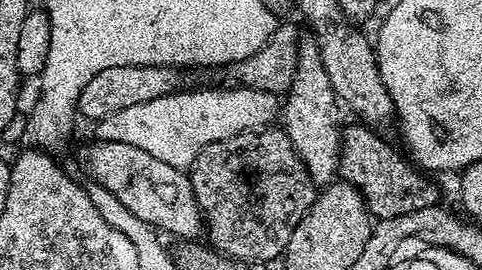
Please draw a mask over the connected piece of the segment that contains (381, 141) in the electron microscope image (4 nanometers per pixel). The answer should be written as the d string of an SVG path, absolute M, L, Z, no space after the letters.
M358 124L362 125L346 125L341 130L338 173L341 180L349 181L362 190L371 214L381 219L438 205L440 186L437 180L430 178L429 181L426 178L429 176L417 164L411 163L405 156L402 158L380 134L370 130L373 128L369 124Z

